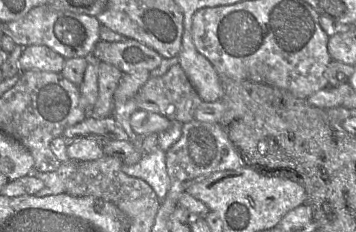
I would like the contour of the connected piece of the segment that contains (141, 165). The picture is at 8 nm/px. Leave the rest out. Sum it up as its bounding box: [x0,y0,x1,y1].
[122,145,170,201]

